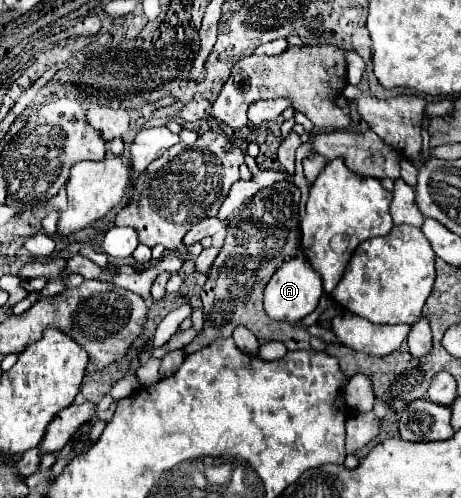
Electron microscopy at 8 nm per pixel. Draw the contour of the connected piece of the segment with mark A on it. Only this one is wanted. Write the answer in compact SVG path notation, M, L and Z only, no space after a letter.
M298 255L284 261L268 281L264 289L264 309L276 321L298 323L318 307L323 293L322 277L312 269L312 265L308 265L308 259L304 255Z

